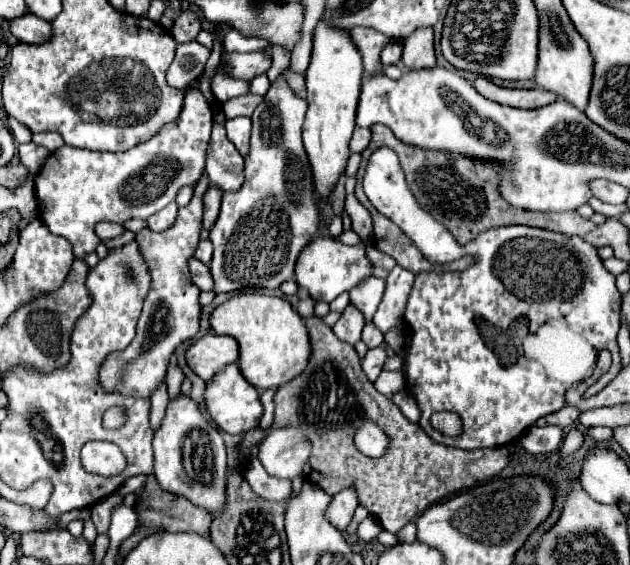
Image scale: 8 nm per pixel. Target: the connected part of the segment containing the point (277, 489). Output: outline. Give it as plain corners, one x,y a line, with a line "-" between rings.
253,456
245,462
243,476
249,482
251,490
267,500
287,502
287,498
293,492
291,480
283,480
283,478
275,478
271,474
267,474
267,470
261,466
259,458
253,458

